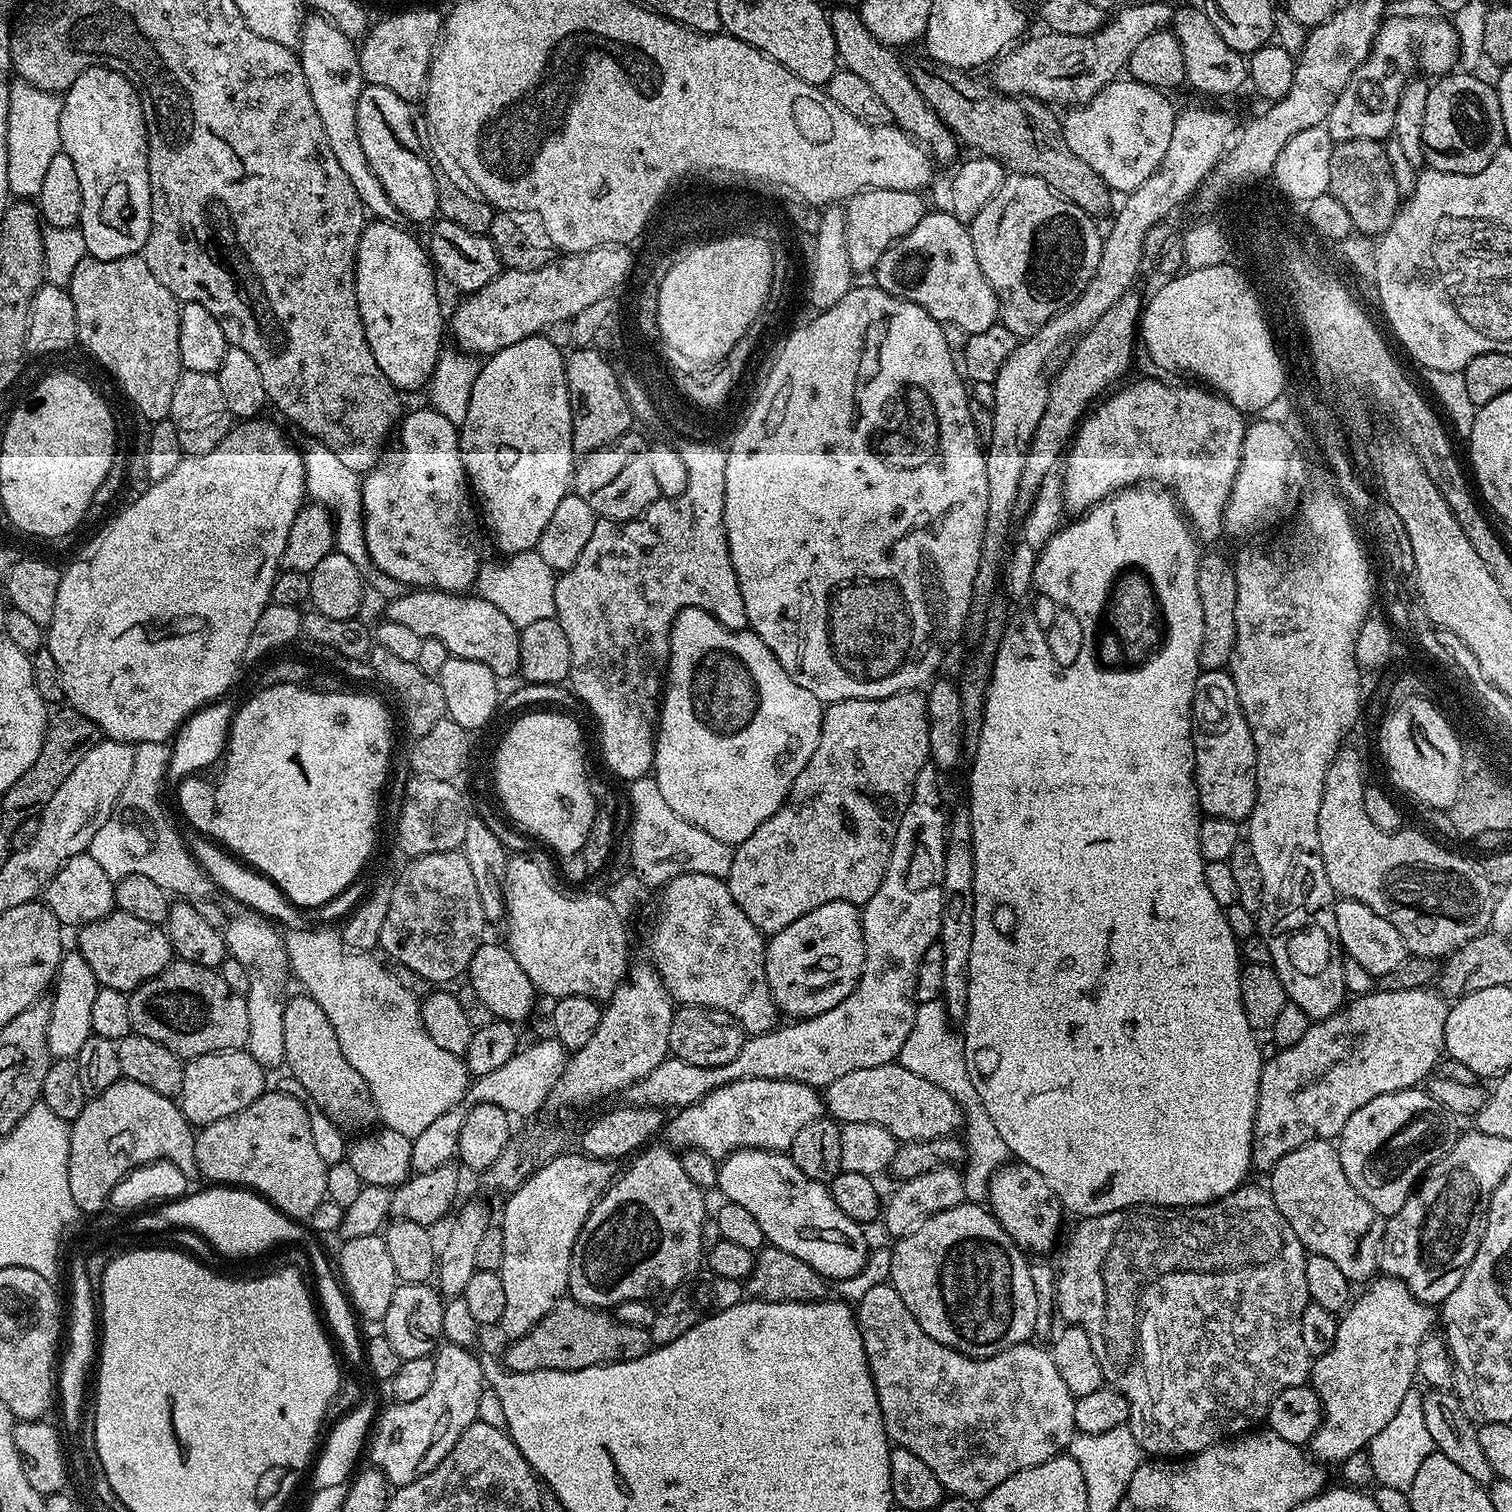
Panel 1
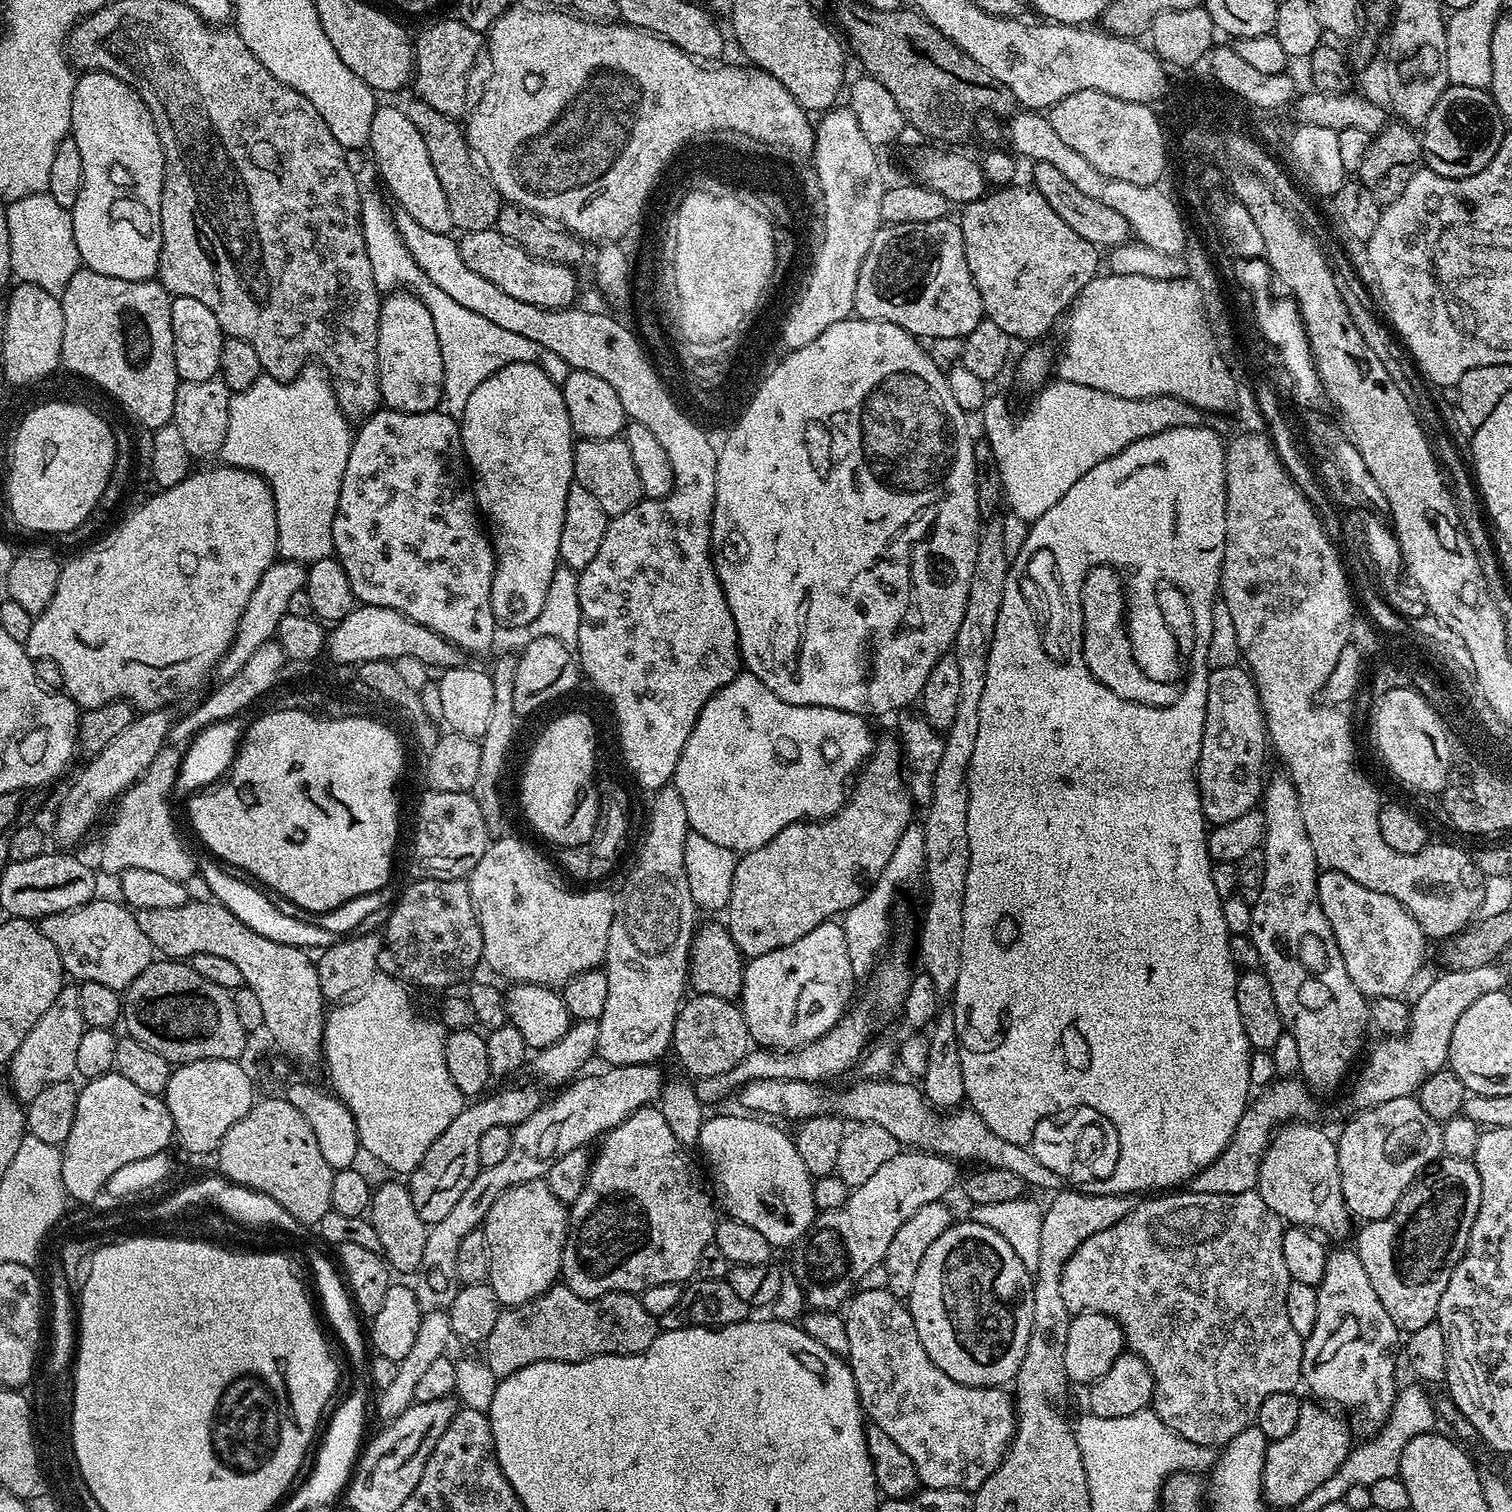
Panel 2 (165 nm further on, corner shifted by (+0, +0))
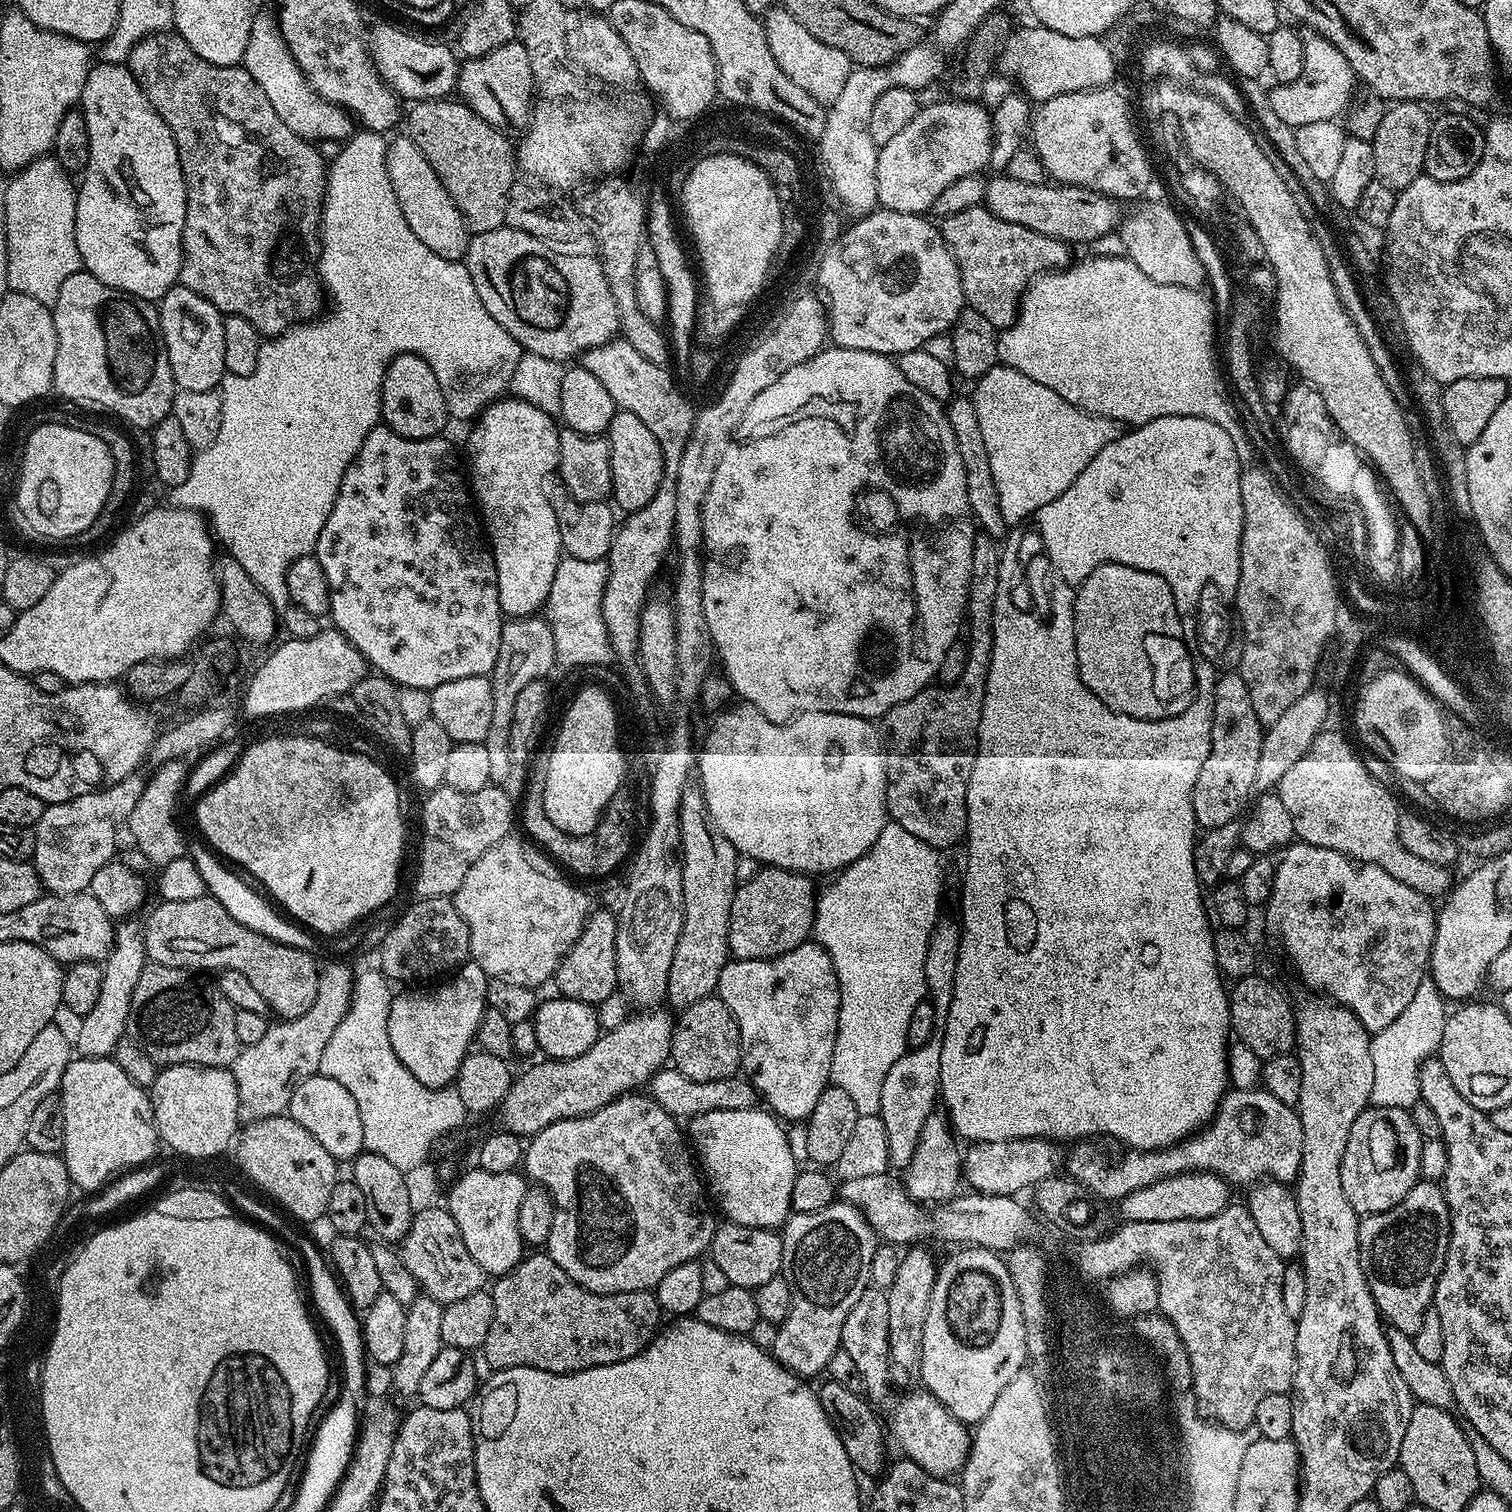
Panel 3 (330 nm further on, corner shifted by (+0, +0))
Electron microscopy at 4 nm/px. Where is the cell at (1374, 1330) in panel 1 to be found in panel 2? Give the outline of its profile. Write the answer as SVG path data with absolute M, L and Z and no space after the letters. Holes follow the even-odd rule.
M1320 1402L1301 1403L1298 1414L1298 1426L1294 1431L1286 1434L1286 1438L1278 1438L1269 1443L1264 1459L1262 1470L1262 1486L1264 1487L1264 1498L1269 1505L1276 1508L1290 1510L1306 1494L1313 1490L1320 1490L1322 1482L1346 1462L1349 1452L1354 1447L1352 1432L1344 1420L1335 1416L1335 1411L1329 1410ZM1325 1408L1325 1409L1324 1409ZM1332 1411L1332 1412L1327 1412Z

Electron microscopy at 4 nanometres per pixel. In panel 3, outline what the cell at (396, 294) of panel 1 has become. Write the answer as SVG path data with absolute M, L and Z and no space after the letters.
M404 352L387 361L380 395L380 414L387 428L402 438L415 440L441 435L445 431L443 428L450 424L450 413L442 394L442 386L438 386L434 370L430 370L421 356Z

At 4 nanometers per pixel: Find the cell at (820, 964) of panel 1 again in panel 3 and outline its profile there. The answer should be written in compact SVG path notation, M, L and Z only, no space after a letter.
M805 942L773 960L729 959L718 978L716 992L738 1022L742 1072L756 1089L759 1099L765 1100L763 1103L781 1121L807 1121L814 1106L818 1106L822 1090L829 1087L830 1062L838 1034L840 987L830 954L826 954L821 944Z

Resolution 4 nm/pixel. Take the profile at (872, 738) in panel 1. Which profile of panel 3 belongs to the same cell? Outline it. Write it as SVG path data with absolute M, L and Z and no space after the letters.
M771 866L761 867L755 874L754 878L743 881L737 887L734 894L734 902L730 906L730 930L728 931L728 950L735 959L738 960L773 960L775 956L786 954L794 950L798 945L805 943L812 936L812 923L816 918L816 901L818 899L817 889L812 889L814 884L813 877L799 872L791 872L785 868L774 868Z

